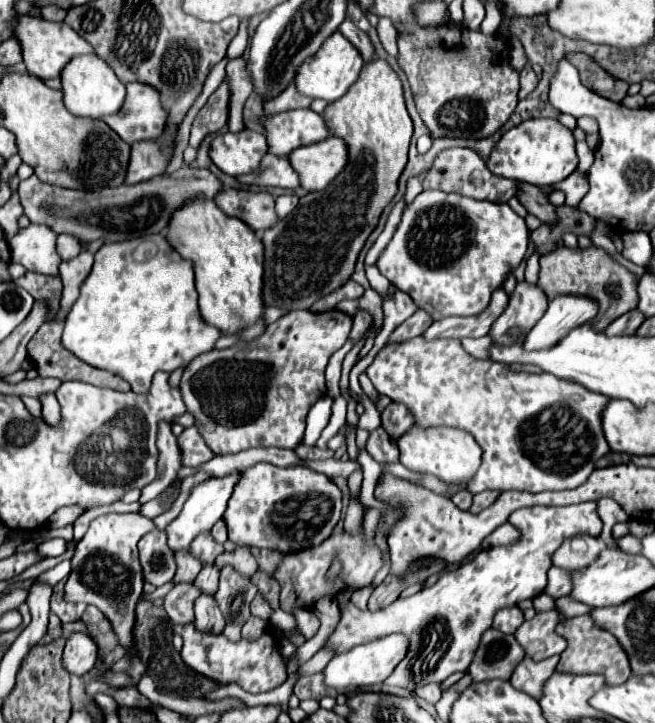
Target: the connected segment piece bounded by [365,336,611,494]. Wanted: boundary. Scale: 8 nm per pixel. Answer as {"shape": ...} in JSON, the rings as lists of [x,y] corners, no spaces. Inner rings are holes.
{"shape":[[[417,336],[405,342],[389,342],[377,352],[371,366],[365,370],[379,394],[391,394],[391,400],[409,406],[415,416],[415,426],[453,426],[467,430],[483,450],[485,472],[473,476],[469,492],[485,490],[567,490],[581,486],[595,470],[595,462],[609,452],[609,444],[601,432],[601,408],[611,398],[589,392],[573,380],[557,380],[549,374],[511,372],[493,360],[477,360],[469,356],[459,340],[425,340]]]}

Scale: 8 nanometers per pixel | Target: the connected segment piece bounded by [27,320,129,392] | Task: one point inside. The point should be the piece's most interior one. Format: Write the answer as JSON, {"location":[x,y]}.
{"location":[46,352]}

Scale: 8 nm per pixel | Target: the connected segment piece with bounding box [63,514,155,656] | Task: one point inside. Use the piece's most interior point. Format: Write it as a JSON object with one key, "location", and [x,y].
{"location":[106,573]}

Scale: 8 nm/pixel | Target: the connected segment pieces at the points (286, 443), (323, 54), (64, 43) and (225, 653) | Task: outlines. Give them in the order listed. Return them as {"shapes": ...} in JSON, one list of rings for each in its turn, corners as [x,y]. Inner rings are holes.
{"shapes":[[[[297,310],[287,312],[277,322],[269,324],[265,336],[261,340],[253,340],[253,344],[237,342],[225,350],[211,350],[207,354],[197,356],[185,366],[181,376],[181,396],[185,400],[187,412],[195,416],[195,426],[201,436],[205,436],[205,444],[213,448],[215,456],[243,452],[245,448],[297,448],[303,440],[305,418],[309,408],[327,394],[325,388],[325,366],[333,352],[337,352],[349,336],[351,316],[331,310],[331,312],[309,312]]],[[[333,32],[325,40],[325,44],[309,60],[305,60],[305,64],[301,64],[295,84],[297,90],[309,98],[323,98],[327,102],[335,102],[349,90],[351,84],[355,84],[361,68],[363,68],[363,58],[359,50],[341,32]]],[[[31,14],[21,16],[21,20],[17,22],[17,32],[13,36],[17,36],[17,42],[21,44],[21,54],[27,72],[37,78],[57,78],[61,74],[61,68],[73,56],[95,54],[95,50],[65,22],[51,22],[41,16],[31,16]]],[[[193,624],[173,626],[173,632],[183,636],[183,650],[181,650],[183,662],[195,672],[215,680],[217,684],[239,684],[243,690],[251,694],[259,694],[259,692],[273,690],[287,680],[283,656],[279,654],[275,636],[269,632],[265,632],[255,642],[249,640],[231,642],[223,634],[215,636],[213,632],[199,632]]]]}

